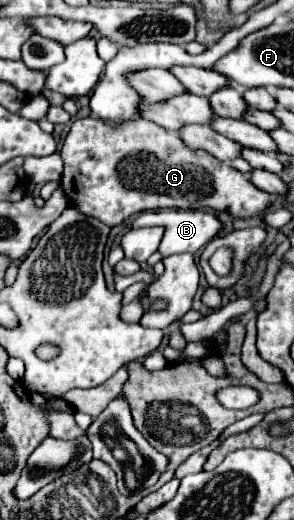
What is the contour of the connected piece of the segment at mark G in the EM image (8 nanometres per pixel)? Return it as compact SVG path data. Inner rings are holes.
M97 116L75 120L59 154L65 162L61 186L69 202L75 204L83 214L93 216L107 226L117 226L137 212L155 210L155 208L183 208L183 210L213 208L213 210L229 210L237 218L249 218L257 216L273 202L273 198L267 192L249 184L249 180L229 164L219 162L207 152L195 152L185 148L177 132L165 130L143 118L127 120L125 124L117 124L117 128L105 124L105 120L97 120Z

